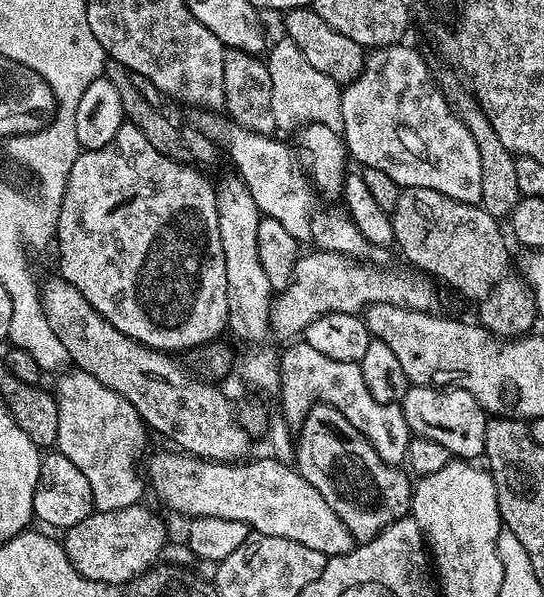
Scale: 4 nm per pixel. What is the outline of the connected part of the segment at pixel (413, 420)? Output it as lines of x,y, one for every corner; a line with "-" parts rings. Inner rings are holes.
409,387
402,401
404,417
413,437
429,439
444,446
453,457
476,462
484,455
489,413
476,401
474,394
461,388

